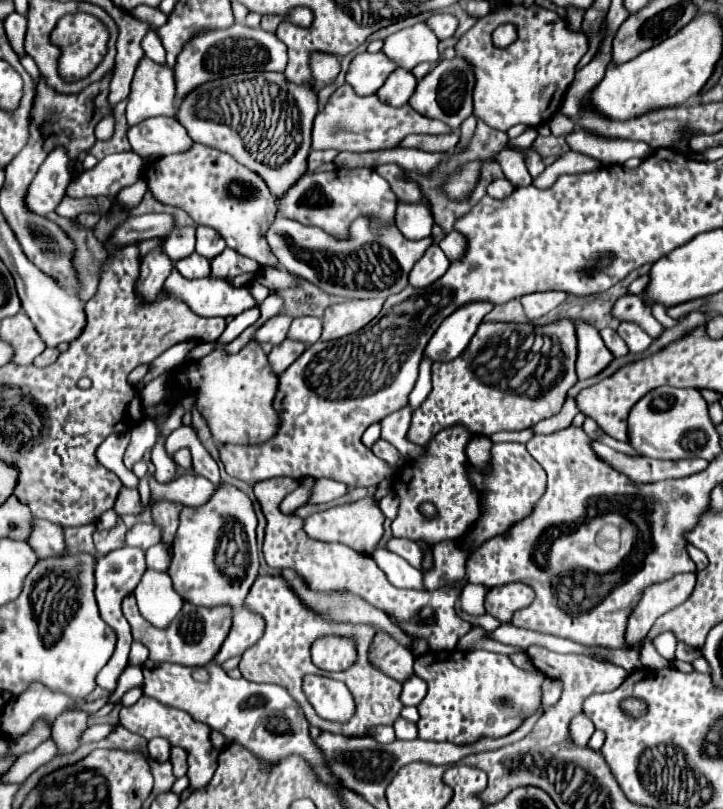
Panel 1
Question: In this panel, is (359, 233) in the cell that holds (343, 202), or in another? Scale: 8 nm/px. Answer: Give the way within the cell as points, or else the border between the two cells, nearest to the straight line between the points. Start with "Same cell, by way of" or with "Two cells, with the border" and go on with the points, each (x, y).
Two cells, with the border (341, 240), (348, 240), (350, 238), (351, 224), (356, 219), (362, 217), (369, 219), (371, 232), (379, 234)

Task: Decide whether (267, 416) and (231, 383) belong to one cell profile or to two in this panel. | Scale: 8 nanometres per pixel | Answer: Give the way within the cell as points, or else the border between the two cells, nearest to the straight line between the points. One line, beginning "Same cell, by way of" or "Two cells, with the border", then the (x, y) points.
Same cell, by way of (255, 417)

